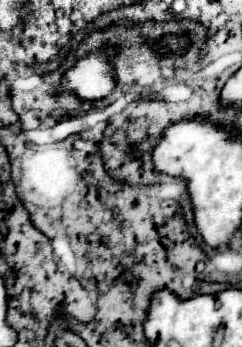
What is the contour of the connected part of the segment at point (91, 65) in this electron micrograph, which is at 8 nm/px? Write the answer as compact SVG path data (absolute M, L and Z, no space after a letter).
M112 47L78 61L76 67L66 73L60 91L72 91L82 101L94 101L110 95L114 89L114 73L108 65L108 57L116 51L118 47Z

